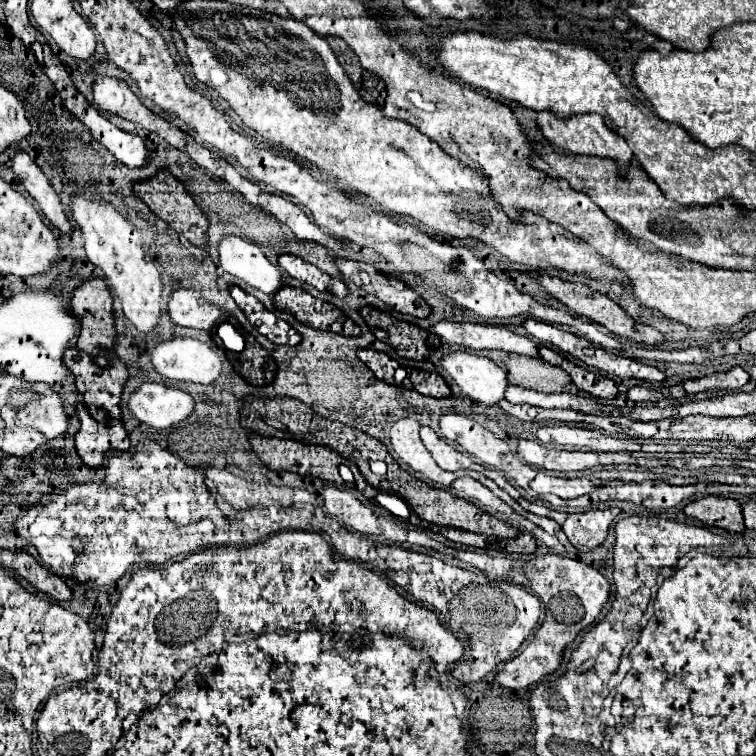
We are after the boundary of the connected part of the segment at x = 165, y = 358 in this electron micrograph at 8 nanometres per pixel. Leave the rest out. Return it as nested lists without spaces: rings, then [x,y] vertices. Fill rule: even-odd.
[[[176,337],[156,345],[150,355],[154,369],[172,381],[210,385],[220,377],[222,361],[218,353],[198,339]]]

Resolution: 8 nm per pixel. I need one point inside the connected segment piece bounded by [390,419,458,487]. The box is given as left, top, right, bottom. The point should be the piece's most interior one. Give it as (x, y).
(405, 439)

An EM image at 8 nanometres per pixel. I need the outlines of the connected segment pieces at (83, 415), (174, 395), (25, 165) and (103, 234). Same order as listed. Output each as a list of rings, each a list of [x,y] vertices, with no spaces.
[[[78,407],[78,417],[80,431],[76,435],[76,451],[86,467],[100,469],[104,453],[130,449],[130,439],[120,421],[110,419],[108,423],[98,423],[88,407]]]
[[[142,383],[140,389],[132,393],[128,407],[138,421],[154,429],[172,429],[192,415],[194,399],[176,387]]]
[[[18,151],[14,157],[14,163],[12,163],[12,169],[14,169],[16,177],[20,179],[20,183],[24,185],[24,189],[34,197],[40,211],[48,217],[48,221],[62,233],[72,233],[72,225],[66,217],[60,197],[52,189],[48,177],[42,173],[42,169],[34,163],[34,159],[30,155],[26,155],[24,151]]]
[[[74,195],[70,207],[74,211],[74,221],[82,229],[88,261],[102,269],[112,289],[114,289],[114,281],[122,283],[118,285],[122,287],[122,291],[114,291],[114,295],[120,299],[124,315],[132,321],[132,325],[140,333],[152,333],[158,327],[162,315],[162,307],[160,307],[162,277],[154,261],[148,257],[148,249],[142,243],[142,233],[128,219],[116,213],[116,209],[110,203],[88,201],[80,195]]]

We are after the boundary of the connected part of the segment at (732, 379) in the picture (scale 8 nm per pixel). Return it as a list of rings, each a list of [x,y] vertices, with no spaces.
[[[734,367],[728,373],[714,373],[702,379],[692,379],[684,381],[684,389],[688,393],[702,393],[702,391],[712,391],[712,389],[740,389],[750,381],[750,375],[742,367]]]

